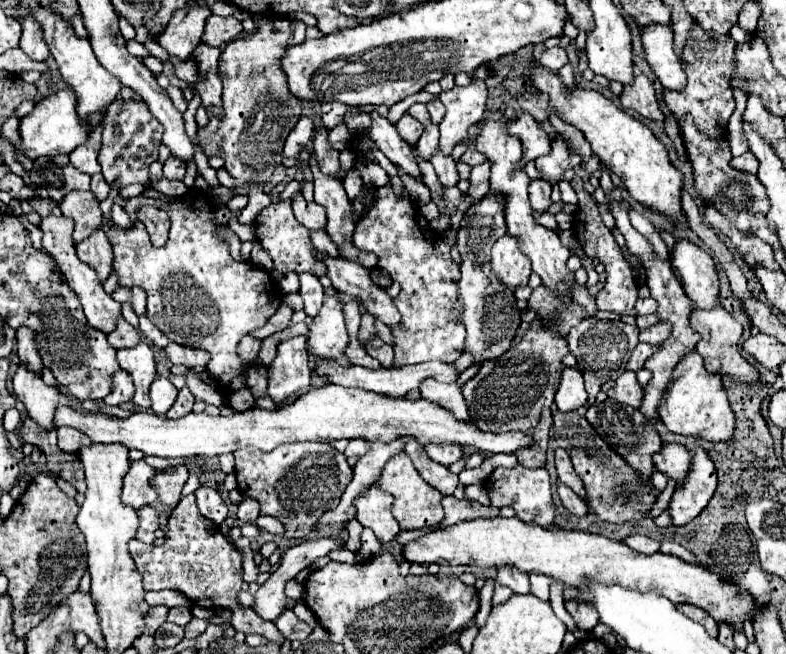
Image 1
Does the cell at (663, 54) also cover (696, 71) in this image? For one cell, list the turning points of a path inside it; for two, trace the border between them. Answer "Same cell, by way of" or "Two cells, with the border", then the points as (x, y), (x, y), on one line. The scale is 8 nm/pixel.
Two cells, with the border (664, 88), (670, 88), (679, 91), (686, 86), (687, 75), (684, 71), (684, 65), (682, 65), (680, 55)

